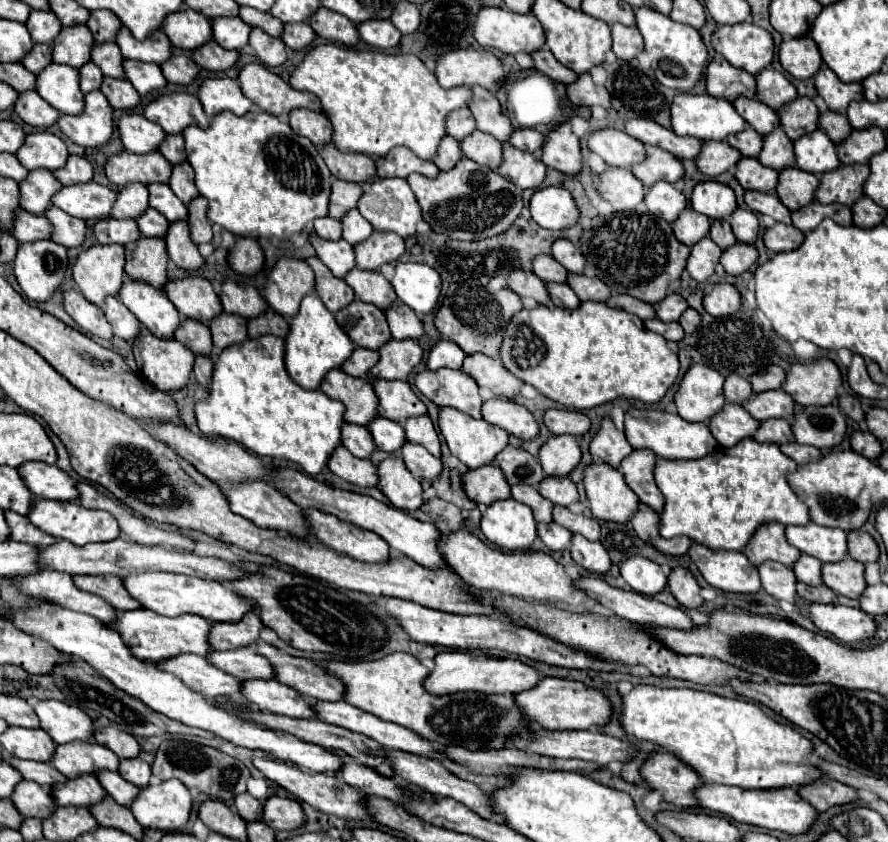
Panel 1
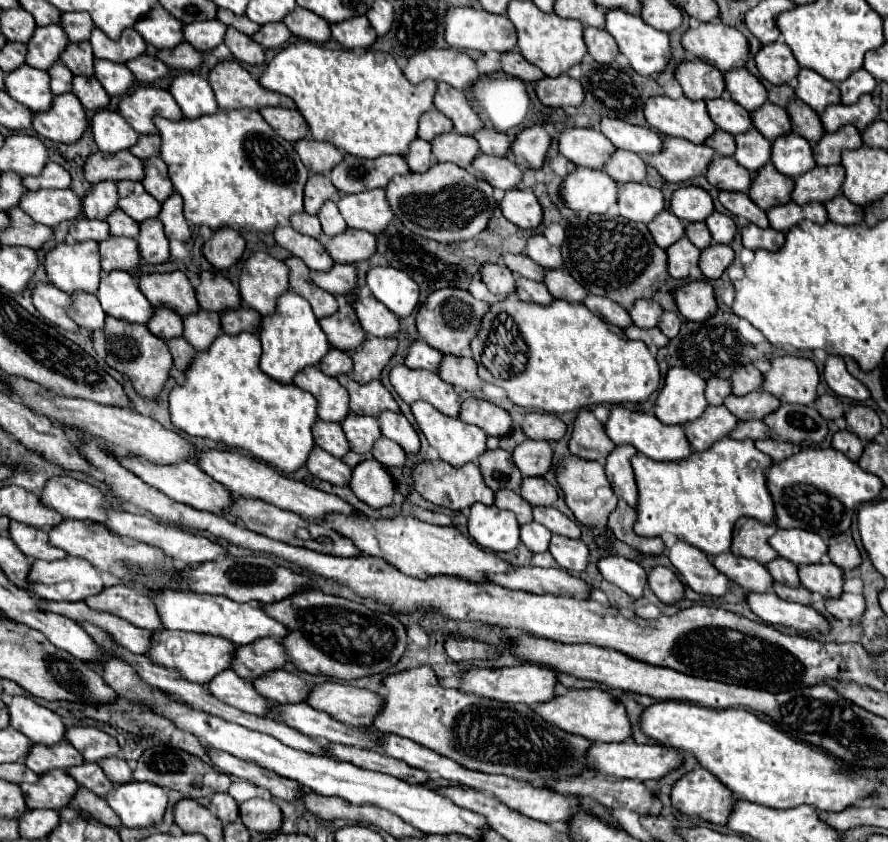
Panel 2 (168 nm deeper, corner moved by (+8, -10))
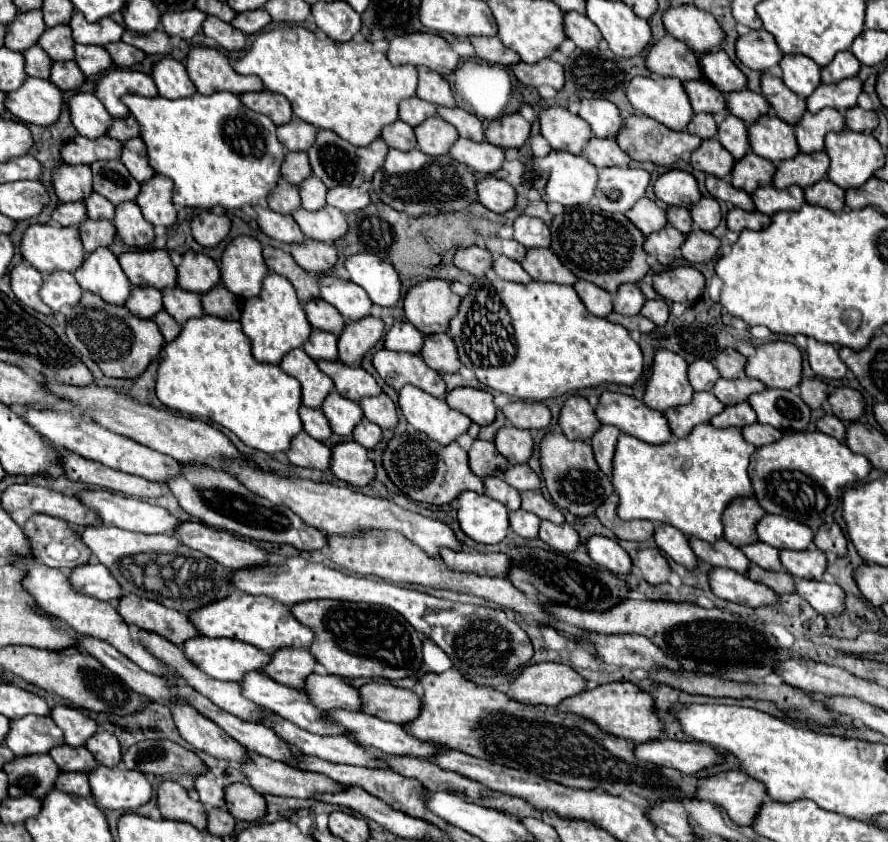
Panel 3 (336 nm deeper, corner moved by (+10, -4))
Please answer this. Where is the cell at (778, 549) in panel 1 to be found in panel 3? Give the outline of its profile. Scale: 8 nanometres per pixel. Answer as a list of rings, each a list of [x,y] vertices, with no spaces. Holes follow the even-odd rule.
[[[736,497],[728,507],[724,509],[722,515],[722,525],[724,525],[724,539],[730,541],[732,545],[750,545],[756,543],[756,521],[764,517],[764,509],[758,505],[756,497]]]

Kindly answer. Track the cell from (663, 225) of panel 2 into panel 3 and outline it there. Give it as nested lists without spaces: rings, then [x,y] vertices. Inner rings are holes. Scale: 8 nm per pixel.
[[[642,197],[640,201],[636,201],[636,205],[626,211],[626,217],[644,233],[650,235],[658,229],[662,229],[666,225],[666,217],[664,217],[664,209],[660,209],[654,201]]]

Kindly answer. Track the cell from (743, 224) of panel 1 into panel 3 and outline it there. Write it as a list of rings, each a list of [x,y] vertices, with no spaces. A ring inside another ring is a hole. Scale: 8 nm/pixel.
[[[700,197],[696,203],[692,203],[688,207],[694,227],[702,229],[702,231],[712,231],[714,227],[718,227],[722,213],[720,213],[720,205],[714,197]]]

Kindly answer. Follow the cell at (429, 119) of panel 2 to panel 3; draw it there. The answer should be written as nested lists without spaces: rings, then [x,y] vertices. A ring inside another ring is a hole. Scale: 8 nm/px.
[[[418,97],[404,99],[398,105],[398,117],[402,121],[406,121],[410,127],[420,125],[420,121],[424,121],[424,119],[428,119],[432,115],[436,115],[436,107],[432,103],[428,103],[428,101],[418,99]]]

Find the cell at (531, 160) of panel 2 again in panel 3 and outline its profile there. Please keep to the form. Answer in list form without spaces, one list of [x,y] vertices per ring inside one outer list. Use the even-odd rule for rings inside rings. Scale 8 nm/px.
[[[508,113],[484,127],[484,139],[496,147],[522,147],[530,135],[530,123],[520,113]]]

